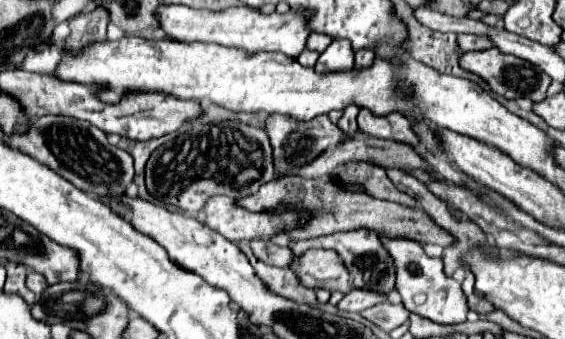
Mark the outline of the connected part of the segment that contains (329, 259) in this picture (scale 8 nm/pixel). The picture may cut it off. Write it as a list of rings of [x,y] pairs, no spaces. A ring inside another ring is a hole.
[[[308,250],[302,256],[294,256],[292,272],[300,276],[300,282],[306,288],[326,288],[326,290],[340,290],[350,292],[350,274],[344,268],[342,260],[336,252],[330,250]]]

